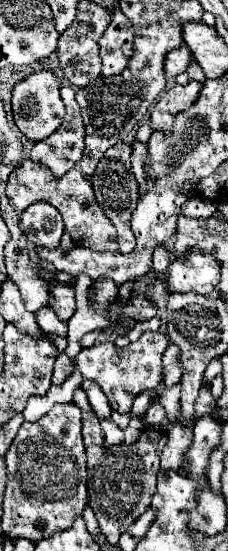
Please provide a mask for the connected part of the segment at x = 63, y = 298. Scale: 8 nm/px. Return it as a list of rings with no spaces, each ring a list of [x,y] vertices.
[[[53,283],[53,285],[49,285],[49,295],[51,295],[49,307],[57,313],[57,317],[63,323],[69,323],[69,319],[75,313],[75,293],[73,293],[73,287],[65,287],[61,283]]]

